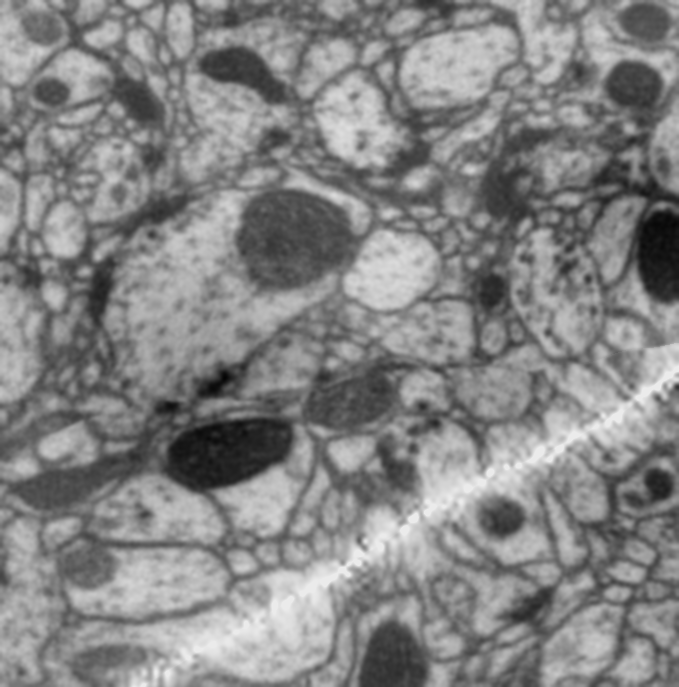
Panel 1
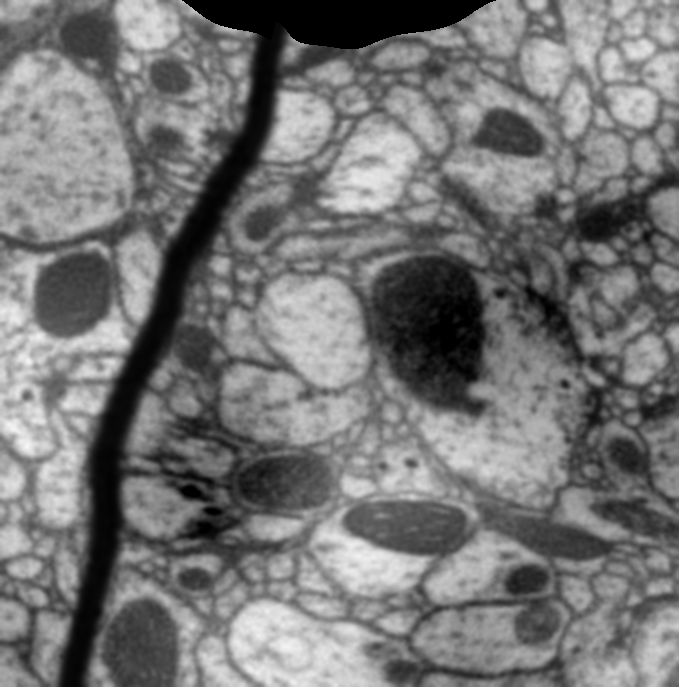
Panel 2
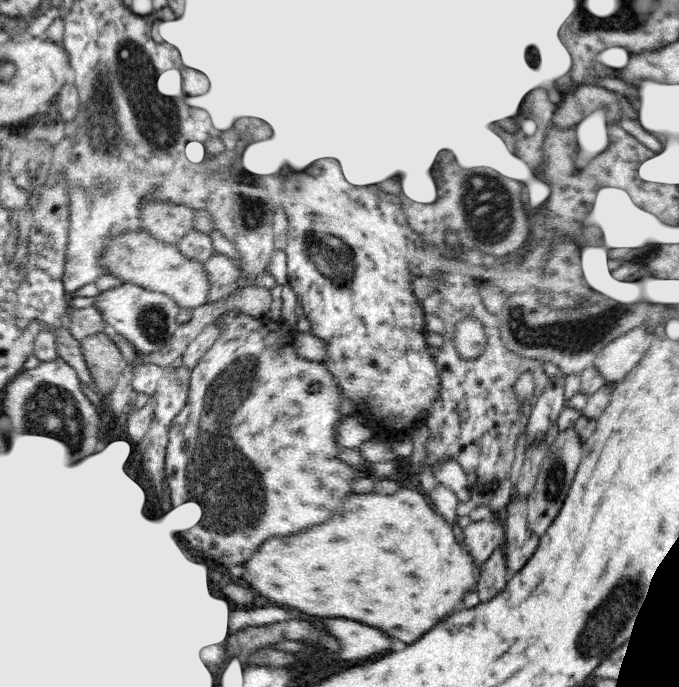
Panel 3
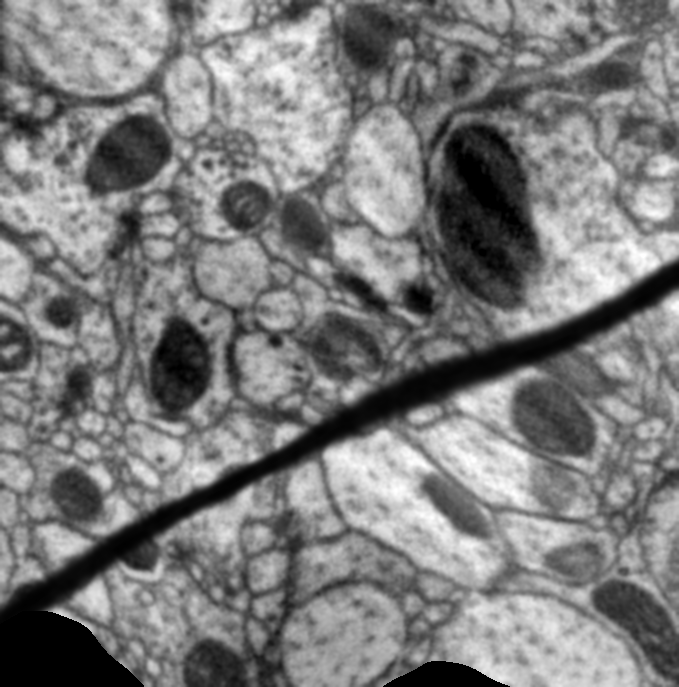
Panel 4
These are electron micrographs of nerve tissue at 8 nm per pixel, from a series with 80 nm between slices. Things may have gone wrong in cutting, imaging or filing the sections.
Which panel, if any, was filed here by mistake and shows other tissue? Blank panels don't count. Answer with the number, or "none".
3

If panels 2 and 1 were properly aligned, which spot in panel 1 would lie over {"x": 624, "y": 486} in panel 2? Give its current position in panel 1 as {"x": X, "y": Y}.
{"x": 52, "y": 395}

